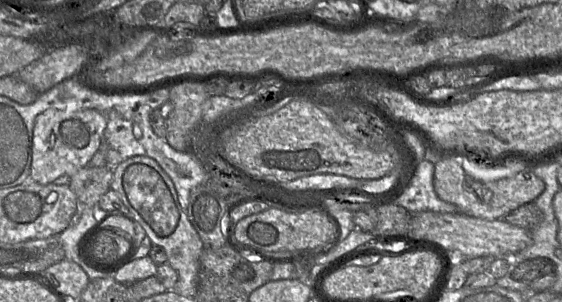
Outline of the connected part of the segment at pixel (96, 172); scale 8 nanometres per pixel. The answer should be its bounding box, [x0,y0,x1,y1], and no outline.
[69,166,112,207]

